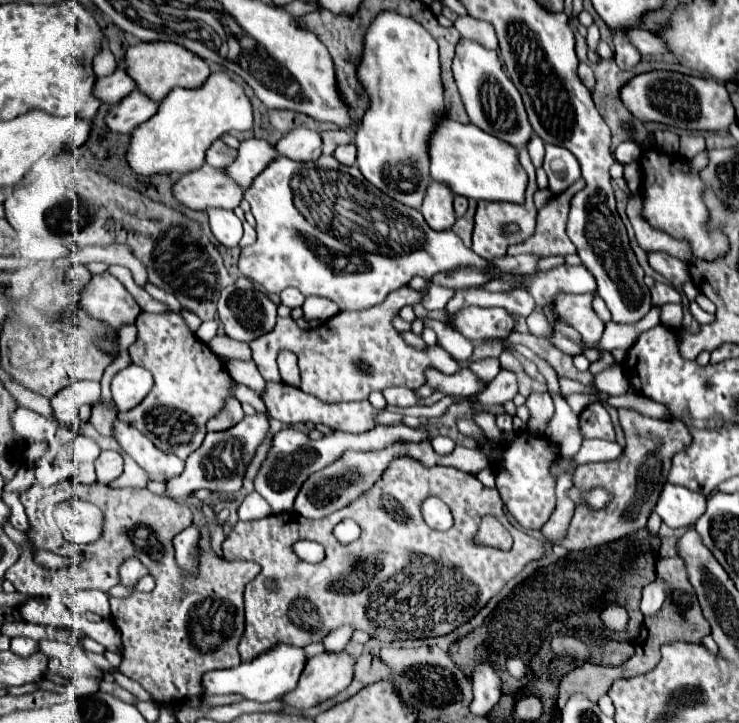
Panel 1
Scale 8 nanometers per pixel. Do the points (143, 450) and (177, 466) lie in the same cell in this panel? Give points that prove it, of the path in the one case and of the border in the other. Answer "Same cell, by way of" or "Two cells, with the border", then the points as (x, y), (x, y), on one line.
Same cell, by way of (158, 466)

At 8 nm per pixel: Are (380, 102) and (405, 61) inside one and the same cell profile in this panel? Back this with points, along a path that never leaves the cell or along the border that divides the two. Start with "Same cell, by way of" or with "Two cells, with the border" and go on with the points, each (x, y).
Same cell, by way of (398, 68)

